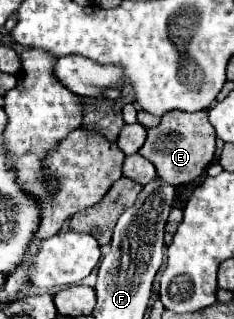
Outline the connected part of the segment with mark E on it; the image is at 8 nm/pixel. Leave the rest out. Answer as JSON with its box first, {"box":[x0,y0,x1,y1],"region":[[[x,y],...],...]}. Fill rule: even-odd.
{"box":[139,111,215,185],"region":[[[169,111],[161,117],[161,123],[147,131],[147,141],[139,149],[139,155],[149,159],[157,175],[169,185],[185,185],[195,181],[215,157],[215,131],[209,123],[207,111]]]}

